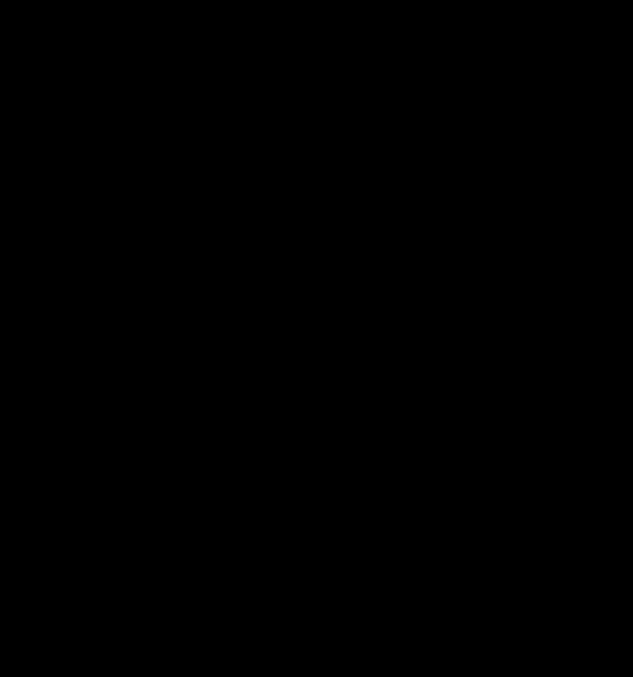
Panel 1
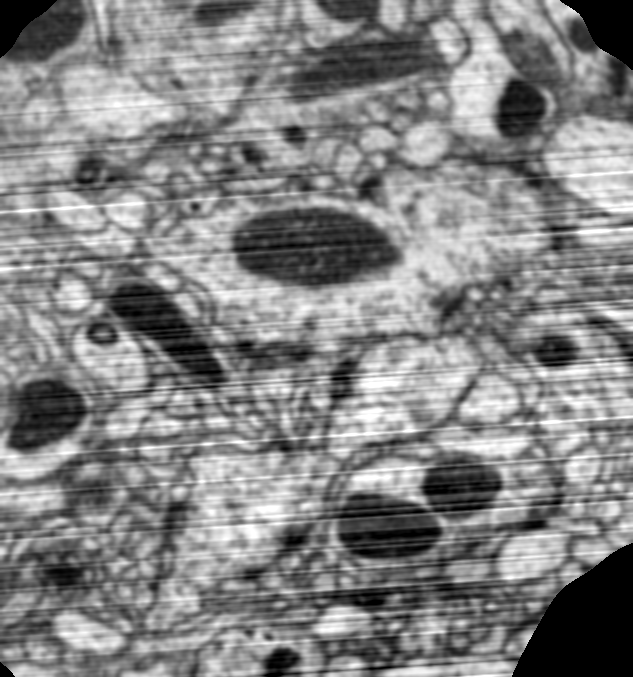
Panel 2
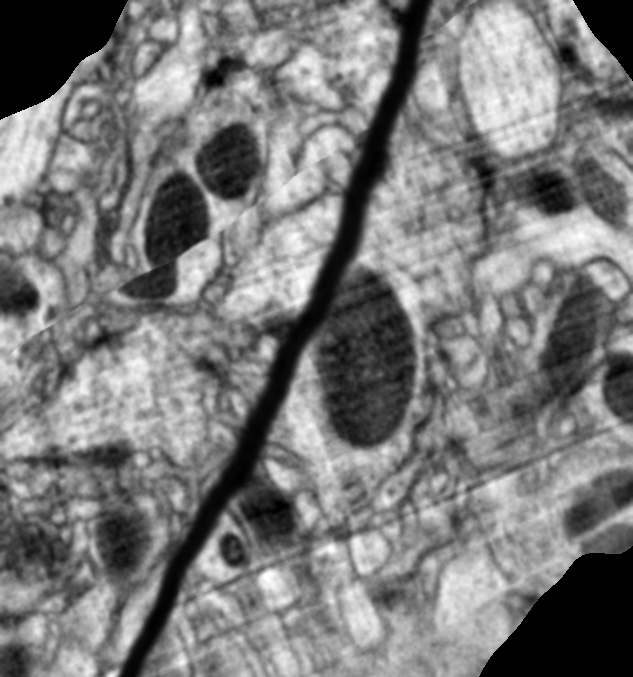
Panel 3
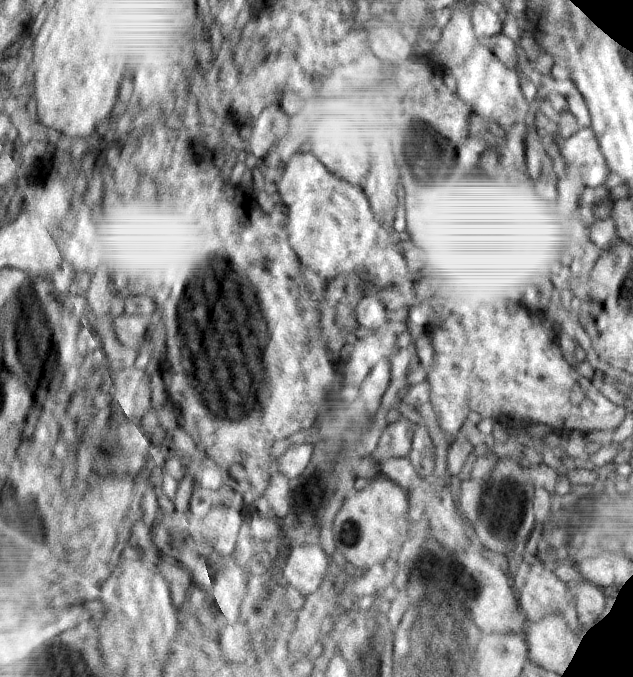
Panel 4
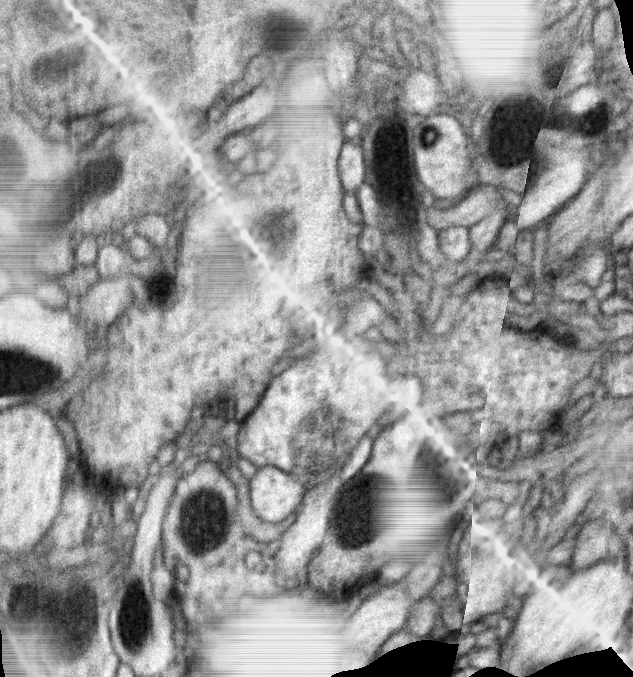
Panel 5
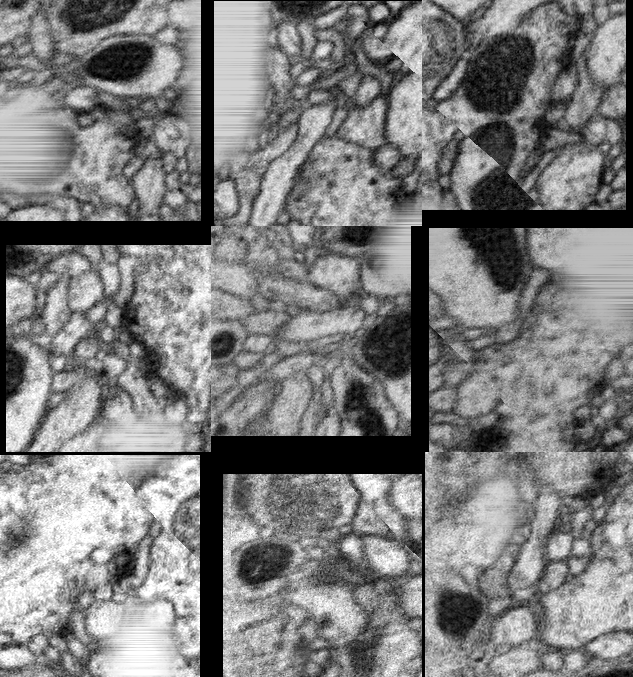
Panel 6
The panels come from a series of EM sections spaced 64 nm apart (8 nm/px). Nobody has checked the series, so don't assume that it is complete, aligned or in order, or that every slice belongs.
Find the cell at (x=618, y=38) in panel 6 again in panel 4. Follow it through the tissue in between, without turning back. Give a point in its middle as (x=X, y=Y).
(x=492, y=86)

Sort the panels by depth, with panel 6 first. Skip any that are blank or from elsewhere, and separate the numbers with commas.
6, 5, 2, 3, 4

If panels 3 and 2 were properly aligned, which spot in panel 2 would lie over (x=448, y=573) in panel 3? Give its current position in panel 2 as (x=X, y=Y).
(x=127, y=131)

